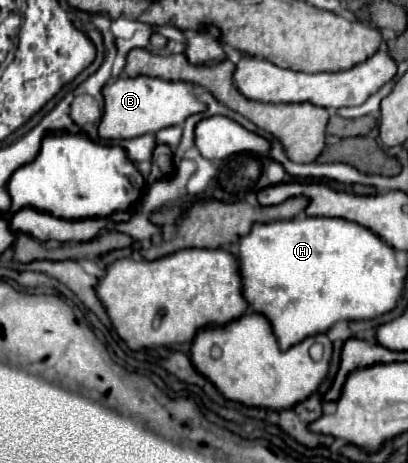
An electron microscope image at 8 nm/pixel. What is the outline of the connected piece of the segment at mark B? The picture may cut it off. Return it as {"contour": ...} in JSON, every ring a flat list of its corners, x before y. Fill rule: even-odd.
{"contour":[[136,76,136,78,116,78,102,88,104,96,104,114,98,124,100,138,136,138,148,132,158,132,168,126,182,124,190,114,204,112,206,106,190,94,192,84,188,82,170,82,162,78]]}

